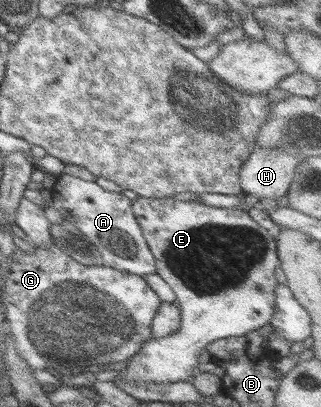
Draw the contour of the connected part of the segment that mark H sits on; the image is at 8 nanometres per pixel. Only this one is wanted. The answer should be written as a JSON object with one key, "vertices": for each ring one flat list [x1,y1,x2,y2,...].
{"vertices":[[254,145,248,153,248,157,242,164,240,172,238,172,238,181,242,196,250,194,258,199,266,198,268,200,278,201,284,197,292,178,294,178,294,170,296,166,302,162,302,157,292,157,288,153,288,148,271,148,266,150]]}

